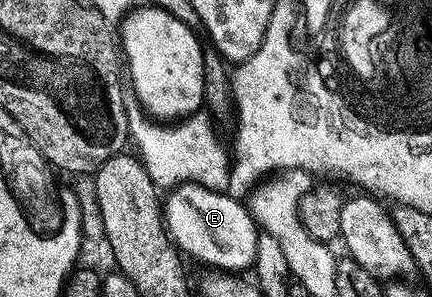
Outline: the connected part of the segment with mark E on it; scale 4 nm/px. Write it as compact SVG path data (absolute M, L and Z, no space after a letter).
M186 184L176 185L166 194L162 202L163 224L167 226L167 235L175 243L175 248L180 254L188 258L196 257L199 261L205 261L219 271L243 271L250 270L255 264L257 247L259 246L260 230L257 222L251 216L250 209L242 200L230 197L226 191L218 189L206 189L200 185Z

